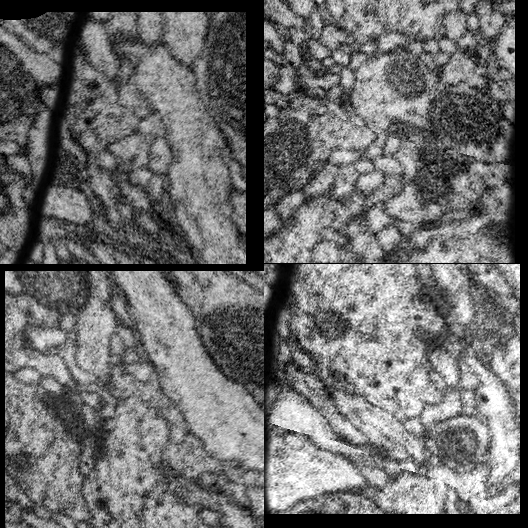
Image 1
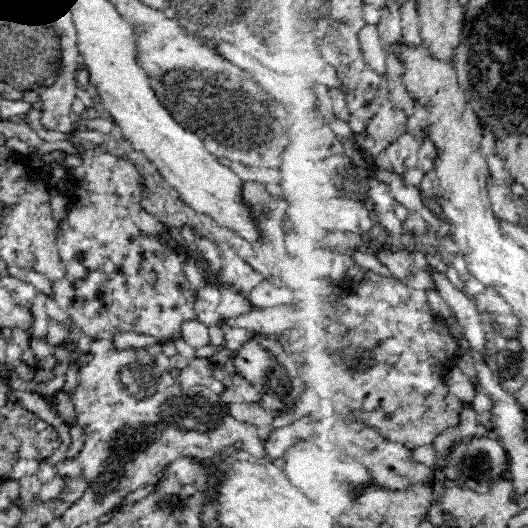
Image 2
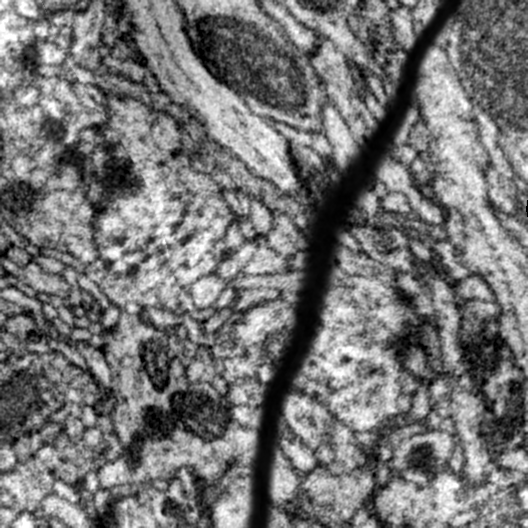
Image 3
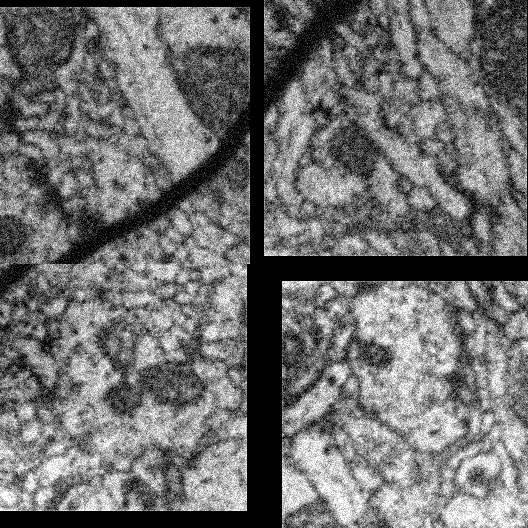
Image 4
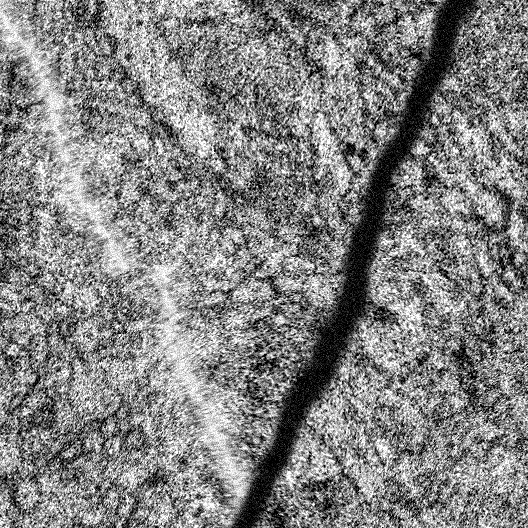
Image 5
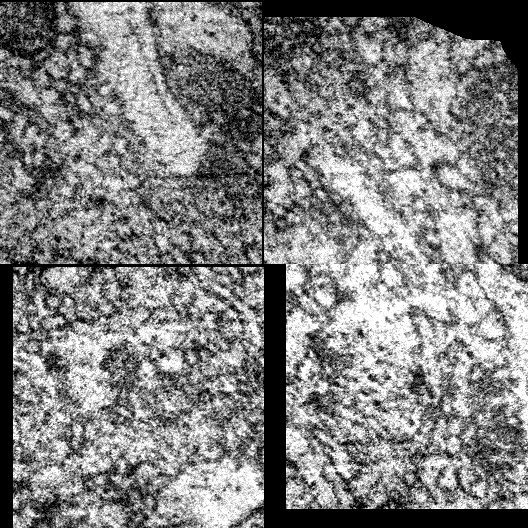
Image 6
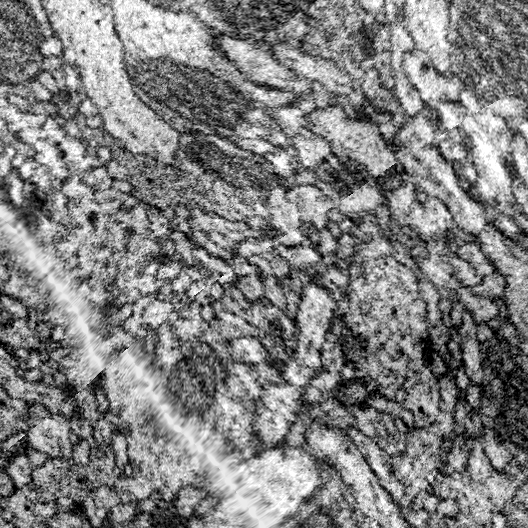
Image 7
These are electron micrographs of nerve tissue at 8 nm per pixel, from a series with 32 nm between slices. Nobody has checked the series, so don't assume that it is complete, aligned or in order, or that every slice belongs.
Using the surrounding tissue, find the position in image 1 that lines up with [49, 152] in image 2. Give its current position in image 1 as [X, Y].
[82, 395]

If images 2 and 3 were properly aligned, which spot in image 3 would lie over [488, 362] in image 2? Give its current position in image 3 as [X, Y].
[457, 345]

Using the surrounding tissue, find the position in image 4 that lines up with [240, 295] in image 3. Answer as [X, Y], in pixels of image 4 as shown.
[197, 272]

